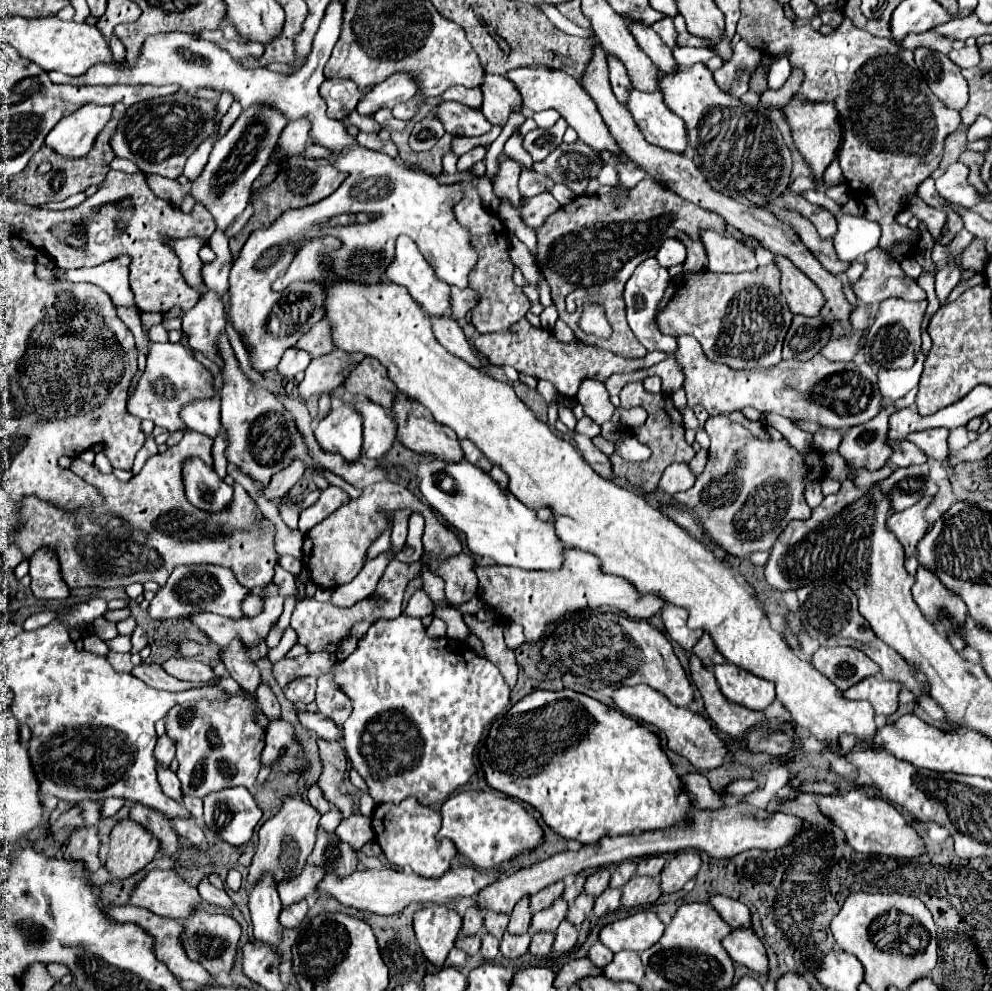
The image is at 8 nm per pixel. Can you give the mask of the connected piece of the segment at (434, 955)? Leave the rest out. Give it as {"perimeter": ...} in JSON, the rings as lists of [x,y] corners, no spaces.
{"perimeter":[[[429,905],[413,915],[413,927],[423,955],[437,967],[447,959],[461,929],[461,915],[455,909]]]}

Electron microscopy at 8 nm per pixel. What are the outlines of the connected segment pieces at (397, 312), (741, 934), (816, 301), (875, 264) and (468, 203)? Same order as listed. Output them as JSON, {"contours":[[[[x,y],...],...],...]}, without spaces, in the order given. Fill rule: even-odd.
{"contours":[[[[325,237],[325,239],[315,239],[311,243],[305,243],[297,251],[287,273],[273,283],[273,289],[283,291],[293,281],[323,283],[327,291],[325,319],[331,321],[333,343],[337,349],[351,351],[351,353],[361,351],[369,357],[379,359],[381,365],[387,367],[389,379],[393,379],[393,383],[397,385],[401,393],[423,403],[433,413],[433,417],[439,423],[445,423],[447,427],[451,427],[459,439],[471,439],[473,443],[477,443],[477,447],[487,455],[487,459],[503,467],[503,471],[509,475],[509,489],[513,489],[513,493],[527,507],[541,509],[543,505],[549,505],[553,509],[557,535],[567,547],[593,551],[601,559],[601,565],[605,567],[605,571],[633,581],[637,591],[657,591],[667,603],[685,607],[689,611],[687,625],[691,629],[699,629],[699,627],[705,629],[713,637],[717,649],[723,653],[723,657],[729,663],[743,667],[757,677],[773,681],[777,685],[777,699],[789,709],[793,721],[805,731],[809,731],[815,739],[819,741],[829,739],[831,743],[833,739],[837,739],[837,735],[843,735],[843,733],[853,733],[859,739],[865,739],[865,743],[873,739],[877,731],[877,725],[873,721],[875,717],[873,707],[869,707],[869,703],[865,701],[845,699],[843,695],[837,693],[835,685],[825,675],[815,671],[813,665],[803,663],[791,651],[785,639],[777,631],[773,631],[767,615],[757,605],[757,599],[749,593],[747,587],[743,587],[735,579],[733,571],[727,565],[715,559],[711,551],[705,551],[705,547],[701,547],[701,543],[697,543],[697,539],[693,539],[687,531],[681,531],[677,523],[661,515],[661,511],[649,505],[643,495],[639,495],[637,491],[629,491],[617,485],[615,481],[601,479],[601,475],[597,475],[585,463],[585,459],[581,459],[581,455],[571,443],[557,437],[549,429],[547,423],[539,421],[531,413],[531,409],[515,395],[509,383],[495,381],[487,373],[475,367],[469,367],[463,359],[457,359],[455,355],[451,355],[435,339],[429,315],[423,313],[423,309],[417,303],[413,303],[411,295],[403,287],[397,287],[393,283],[379,283],[373,287],[365,287],[365,285],[355,285],[349,281],[339,281],[333,275],[333,271],[329,271],[327,265],[323,265],[325,257],[321,255],[321,251],[325,247],[337,249],[337,239]]],[[[737,927],[721,941],[721,945],[733,961],[749,967],[751,971],[763,973],[763,975],[769,971],[765,947],[753,931],[745,927]]],[[[777,255],[777,267],[781,267],[781,293],[785,295],[791,313],[817,317],[821,307],[825,305],[821,289],[803,271],[799,271],[787,257]]],[[[881,247],[865,255],[867,267],[855,283],[853,291],[859,301],[865,305],[877,305],[889,297],[901,297],[905,301],[923,301],[927,299],[925,291],[917,285],[915,279],[907,277],[897,261],[889,259]]],[[[471,177],[461,179],[457,183],[467,185],[467,187],[463,191],[461,201],[455,203],[453,213],[455,213],[455,219],[471,231],[473,247],[479,253],[479,263],[473,269],[473,275],[469,277],[471,289],[475,289],[481,295],[481,303],[473,309],[473,325],[479,333],[503,333],[511,325],[515,325],[519,319],[525,317],[531,303],[525,297],[523,289],[513,283],[513,263],[511,263],[509,253],[507,253],[507,235],[509,235],[507,227],[503,225],[503,221],[495,213],[491,213],[483,205]]]]}

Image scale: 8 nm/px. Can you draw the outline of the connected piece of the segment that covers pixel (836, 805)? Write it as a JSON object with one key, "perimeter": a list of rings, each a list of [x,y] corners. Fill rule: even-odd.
{"perimeter":[[[851,789],[847,795],[817,795],[817,803],[821,811],[845,831],[847,843],[859,853],[877,853],[889,857],[905,857],[913,859],[927,853],[923,839],[917,831],[907,823],[901,811],[897,811],[889,801],[881,797],[867,797],[863,789]]]}

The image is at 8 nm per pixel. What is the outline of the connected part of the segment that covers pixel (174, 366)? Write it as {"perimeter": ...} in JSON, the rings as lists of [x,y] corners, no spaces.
{"perimeter":[[[153,343],[147,357],[145,373],[127,403],[131,415],[139,419],[151,419],[155,425],[167,429],[169,433],[185,431],[187,425],[181,421],[183,405],[199,399],[213,397],[213,373],[193,357],[193,351],[185,343]]]}

